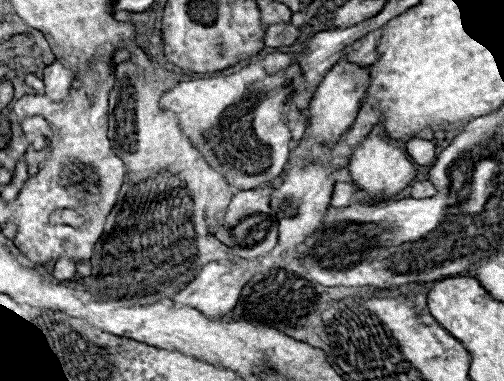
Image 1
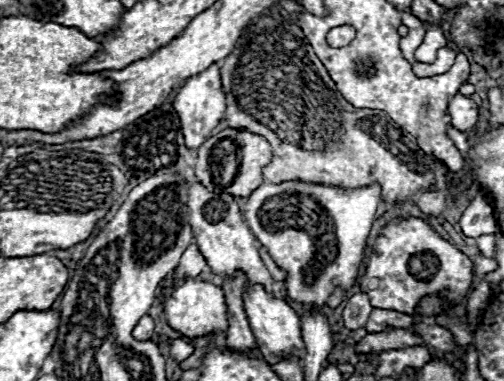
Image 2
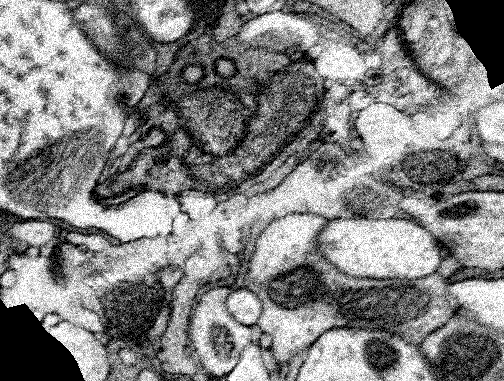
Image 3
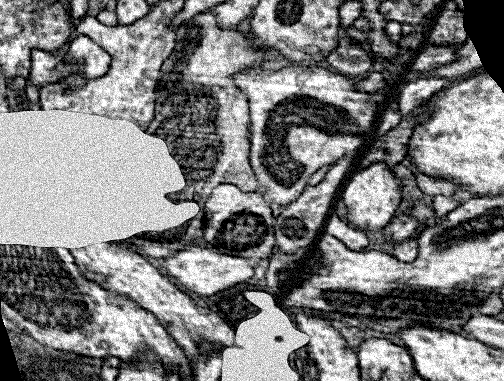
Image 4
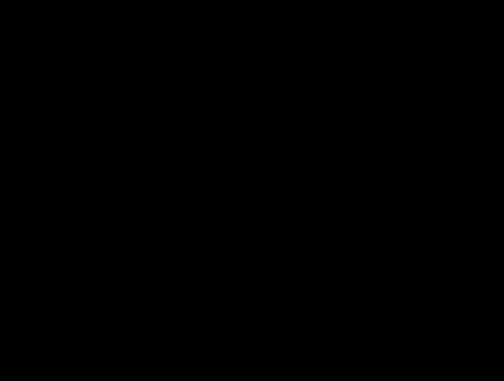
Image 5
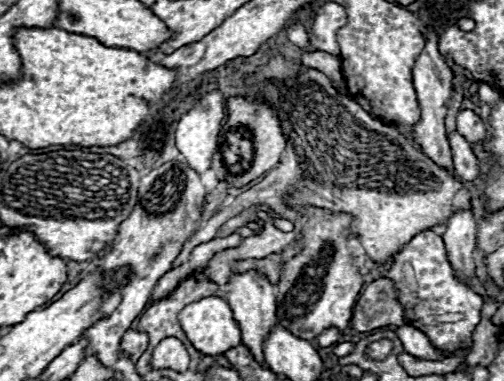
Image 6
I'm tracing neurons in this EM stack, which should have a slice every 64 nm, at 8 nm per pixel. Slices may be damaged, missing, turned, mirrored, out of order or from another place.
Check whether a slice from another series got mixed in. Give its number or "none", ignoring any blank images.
3

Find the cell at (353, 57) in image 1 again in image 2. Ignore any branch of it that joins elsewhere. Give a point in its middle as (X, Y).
(290, 371)

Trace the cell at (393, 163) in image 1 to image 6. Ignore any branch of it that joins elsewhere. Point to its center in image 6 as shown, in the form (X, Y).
(210, 325)

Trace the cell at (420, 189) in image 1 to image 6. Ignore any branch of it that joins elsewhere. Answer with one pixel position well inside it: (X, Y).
(133, 345)

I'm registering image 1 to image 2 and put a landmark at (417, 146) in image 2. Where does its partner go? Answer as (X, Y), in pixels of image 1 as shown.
(115, 89)

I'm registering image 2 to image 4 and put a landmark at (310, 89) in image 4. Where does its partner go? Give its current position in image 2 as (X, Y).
(343, 266)

